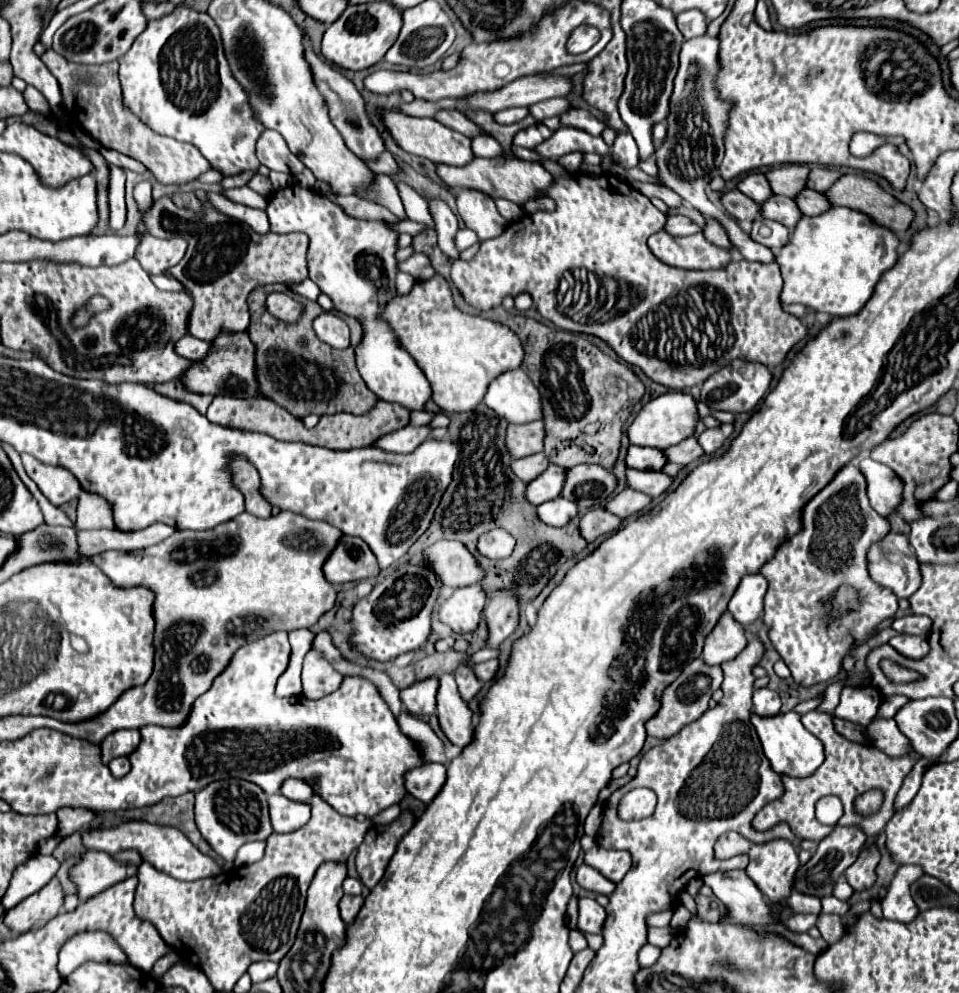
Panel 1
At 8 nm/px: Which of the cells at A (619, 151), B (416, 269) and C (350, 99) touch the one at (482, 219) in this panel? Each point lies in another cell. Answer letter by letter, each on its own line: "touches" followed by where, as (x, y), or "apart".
A: apart
B: apart
C: apart

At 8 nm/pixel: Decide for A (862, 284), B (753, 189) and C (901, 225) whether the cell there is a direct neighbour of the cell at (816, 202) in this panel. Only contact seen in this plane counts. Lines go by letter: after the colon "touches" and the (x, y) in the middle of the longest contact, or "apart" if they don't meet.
A: touches (818, 214)
B: apart
C: touches (828, 199)

